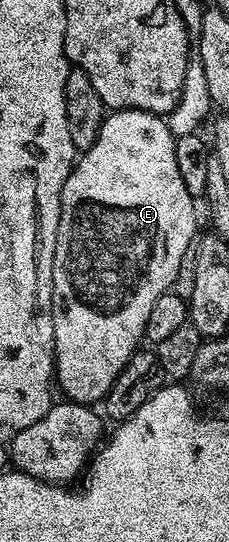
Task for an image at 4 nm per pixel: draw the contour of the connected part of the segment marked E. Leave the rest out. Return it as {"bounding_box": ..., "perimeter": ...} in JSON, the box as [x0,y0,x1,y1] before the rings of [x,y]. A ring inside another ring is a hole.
{"bounding_box":[52,108,197,406],"perimeter":[[[137,108],[109,111],[105,115],[102,130],[94,146],[90,146],[90,150],[86,150],[77,159],[71,174],[62,186],[60,195],[60,221],[52,263],[52,321],[56,343],[54,376],[58,381],[58,388],[68,395],[65,397],[69,401],[89,406],[103,401],[132,353],[141,347],[146,330],[146,318],[150,318],[150,309],[153,308],[154,302],[158,302],[158,298],[162,298],[164,292],[171,289],[174,278],[178,274],[178,266],[182,266],[182,254],[186,254],[186,246],[190,246],[190,242],[197,239],[196,208],[192,204],[195,204],[194,198],[186,190],[186,182],[182,182],[182,174],[178,174],[178,158],[174,158],[174,137],[168,129],[167,119],[155,112],[143,112]]]}

